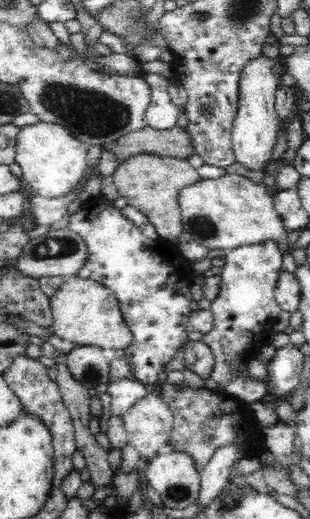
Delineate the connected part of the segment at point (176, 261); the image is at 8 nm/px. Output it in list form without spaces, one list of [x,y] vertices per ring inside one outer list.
[[[103,194],[97,195],[93,200],[84,203],[84,210],[76,215],[70,215],[68,230],[80,235],[87,245],[87,262],[78,270],[76,277],[97,281],[112,289],[120,310],[124,314],[126,325],[134,334],[134,341],[123,349],[125,360],[131,368],[131,377],[144,385],[158,383],[158,374],[176,351],[186,342],[188,334],[193,330],[189,322],[192,311],[188,306],[191,294],[187,287],[193,280],[193,269],[189,260],[181,254],[178,244],[165,242],[160,239],[150,239],[142,234],[139,228],[130,219],[122,214],[121,209],[114,206]]]

